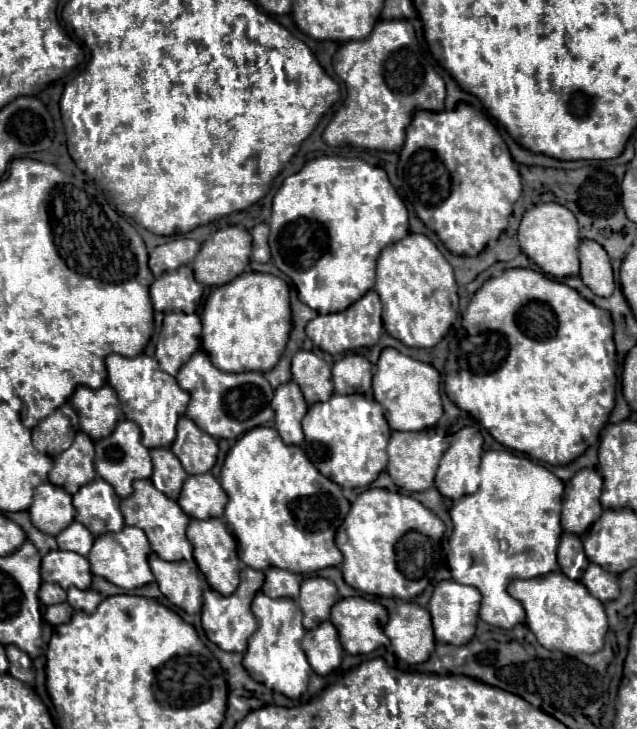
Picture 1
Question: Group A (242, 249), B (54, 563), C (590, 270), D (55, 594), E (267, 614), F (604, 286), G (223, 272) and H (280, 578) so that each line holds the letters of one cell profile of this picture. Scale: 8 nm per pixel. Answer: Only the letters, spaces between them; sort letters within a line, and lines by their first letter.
A G
B
C F
D
E
H

